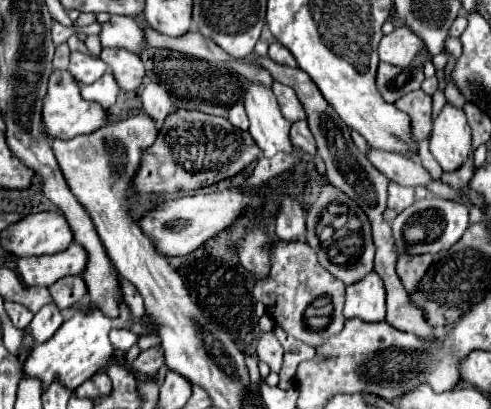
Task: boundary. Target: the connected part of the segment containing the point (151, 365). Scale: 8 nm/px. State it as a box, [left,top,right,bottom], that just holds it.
[131,348,163,374]

